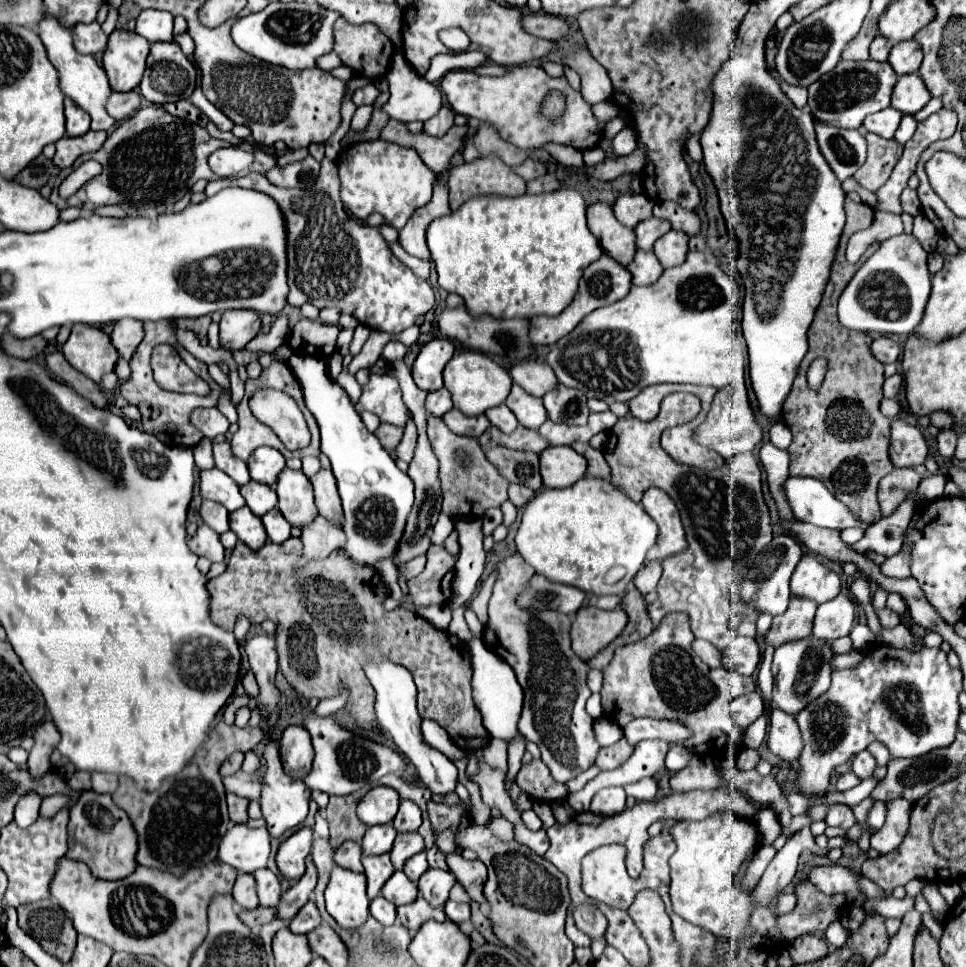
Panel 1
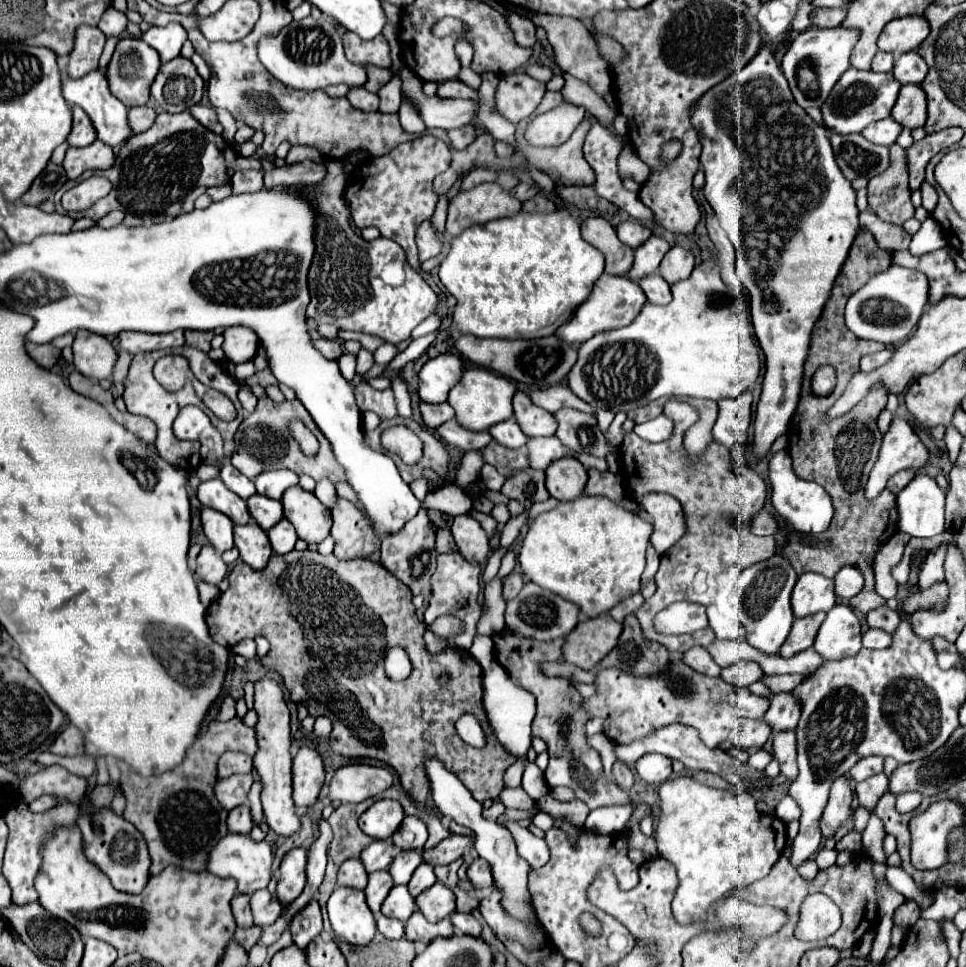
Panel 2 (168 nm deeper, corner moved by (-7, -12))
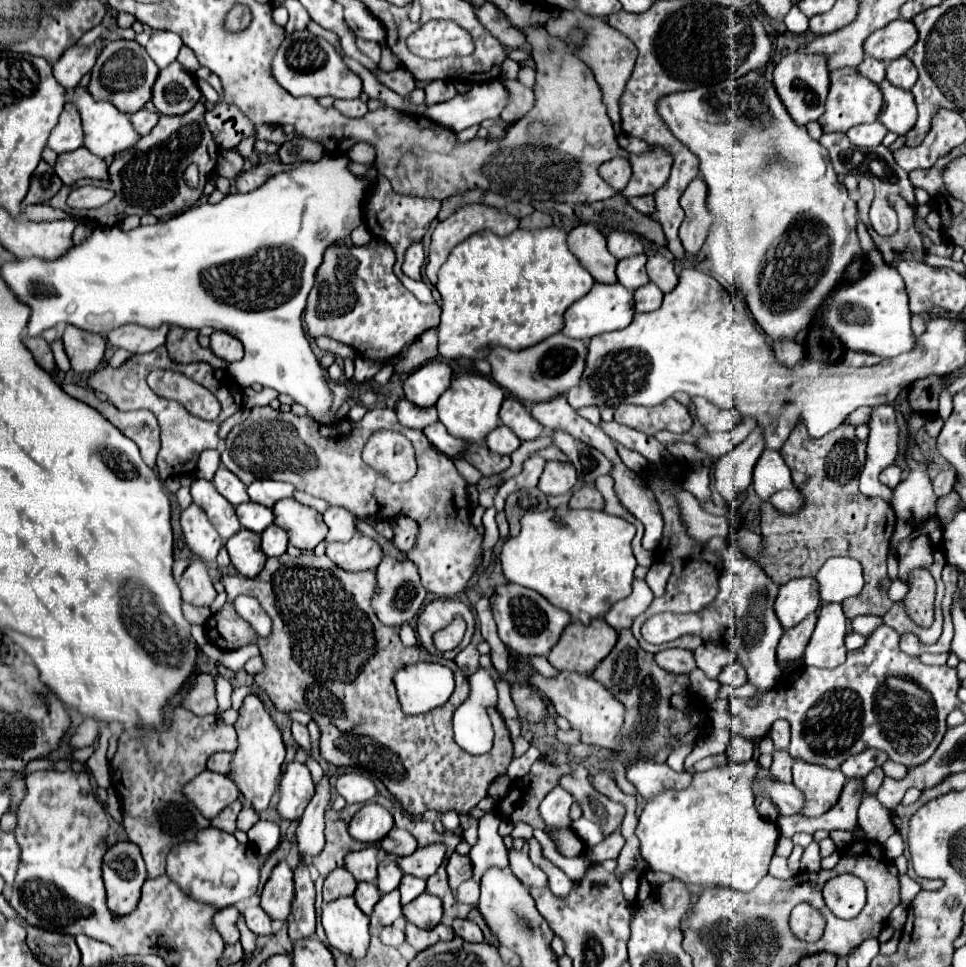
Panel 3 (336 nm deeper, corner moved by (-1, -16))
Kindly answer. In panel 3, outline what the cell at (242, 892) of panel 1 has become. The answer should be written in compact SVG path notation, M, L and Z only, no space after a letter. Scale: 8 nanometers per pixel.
M236 906L222 908L222 910L218 910L214 914L214 928L222 936L224 944L236 944L240 940L240 932L238 932L236 920L238 920L238 908Z

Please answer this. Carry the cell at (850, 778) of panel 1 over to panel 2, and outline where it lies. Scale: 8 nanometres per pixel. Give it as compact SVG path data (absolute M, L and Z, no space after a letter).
M876 774L870 780L856 784L856 796L862 806L866 806L870 812L874 810L874 804L880 800L880 796L888 790L888 778L884 774Z

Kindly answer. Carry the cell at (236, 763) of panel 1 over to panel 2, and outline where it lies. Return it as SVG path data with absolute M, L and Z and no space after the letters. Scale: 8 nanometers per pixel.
M226 752L218 762L218 776L228 778L232 774L250 774L252 758L242 752Z

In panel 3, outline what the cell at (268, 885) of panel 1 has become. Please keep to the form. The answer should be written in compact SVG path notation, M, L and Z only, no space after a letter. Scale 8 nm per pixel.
M250 906L244 910L244 918L248 928L256 934L256 936L270 936L272 934L272 926L270 926L270 918L266 916L266 912L260 906Z

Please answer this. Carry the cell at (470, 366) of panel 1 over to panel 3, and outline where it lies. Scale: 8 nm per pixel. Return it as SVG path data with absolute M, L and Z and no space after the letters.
M462 374L452 380L450 388L436 402L438 420L446 426L446 430L464 440L464 442L482 442L496 426L498 426L498 410L504 400L504 392L490 378L480 374Z

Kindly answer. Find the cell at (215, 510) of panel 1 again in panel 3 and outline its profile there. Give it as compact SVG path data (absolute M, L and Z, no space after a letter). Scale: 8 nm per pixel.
M190 504L180 514L180 526L182 526L184 542L192 550L192 554L196 554L204 562L216 560L216 554L224 542L214 532L214 528L210 528L208 516L196 504Z

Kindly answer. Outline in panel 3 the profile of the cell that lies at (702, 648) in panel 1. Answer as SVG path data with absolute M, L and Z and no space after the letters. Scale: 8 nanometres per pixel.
M672 648L672 650L662 650L654 654L656 664L672 674L688 674L690 670L696 668L694 662L694 654L690 650L682 650L682 648Z

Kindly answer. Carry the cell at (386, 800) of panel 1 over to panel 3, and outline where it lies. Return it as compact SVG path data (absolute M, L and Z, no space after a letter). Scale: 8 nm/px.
M366 804L350 822L350 836L364 844L380 842L394 826L394 818L390 812L380 804Z

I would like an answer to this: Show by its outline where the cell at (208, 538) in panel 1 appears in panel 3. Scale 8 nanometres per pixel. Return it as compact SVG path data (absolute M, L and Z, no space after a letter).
M196 558L190 562L186 572L182 574L178 586L180 586L180 592L182 592L182 600L192 604L192 606L210 608L210 604L216 598L216 590L212 586L208 570L206 570L204 562L200 562Z

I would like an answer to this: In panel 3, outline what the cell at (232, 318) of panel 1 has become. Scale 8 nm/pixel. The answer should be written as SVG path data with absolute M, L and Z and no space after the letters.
M214 332L210 338L212 338L210 350L212 350L218 358L226 360L228 364L242 358L242 344L240 344L234 336L230 336L230 334L226 334L226 332Z

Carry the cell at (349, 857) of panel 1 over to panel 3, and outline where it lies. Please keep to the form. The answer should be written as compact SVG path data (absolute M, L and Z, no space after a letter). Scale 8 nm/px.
M336 868L324 880L324 902L332 902L344 896L352 896L356 888L354 876L346 868Z

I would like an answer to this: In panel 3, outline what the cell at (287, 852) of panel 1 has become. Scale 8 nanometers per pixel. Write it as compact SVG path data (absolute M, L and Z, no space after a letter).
M280 862L264 884L264 890L260 894L260 906L272 920L286 920L290 914L290 904L294 900L292 876L292 868L286 862Z

